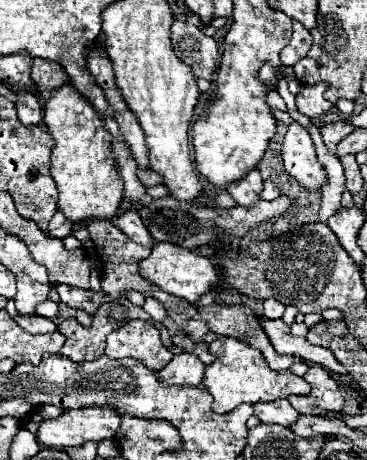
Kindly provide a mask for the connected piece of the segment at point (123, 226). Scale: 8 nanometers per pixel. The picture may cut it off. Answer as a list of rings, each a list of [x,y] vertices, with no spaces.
[[[126,210],[120,216],[110,220],[114,226],[118,226],[130,240],[134,240],[136,244],[144,244],[144,246],[152,246],[152,236],[148,234],[146,226],[140,220],[140,214],[136,210]]]

